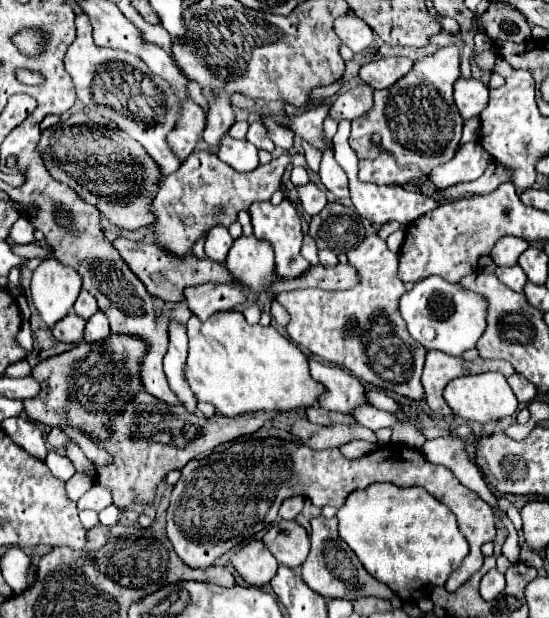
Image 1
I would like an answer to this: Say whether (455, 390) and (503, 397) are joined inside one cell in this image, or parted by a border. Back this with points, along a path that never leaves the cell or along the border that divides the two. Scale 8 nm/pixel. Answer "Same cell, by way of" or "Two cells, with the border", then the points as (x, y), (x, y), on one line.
Same cell, by way of (479, 391)

